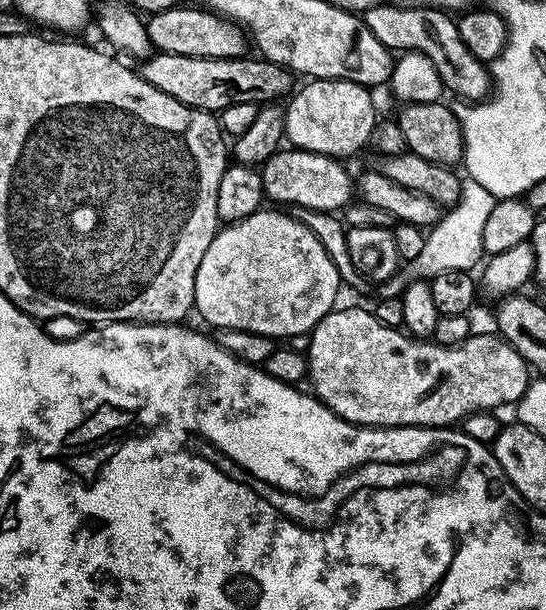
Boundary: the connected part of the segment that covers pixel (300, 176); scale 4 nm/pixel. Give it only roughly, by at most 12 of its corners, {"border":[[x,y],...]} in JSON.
{"border":[[287,147],[261,165],[278,206],[337,213],[355,177],[333,156]]}

